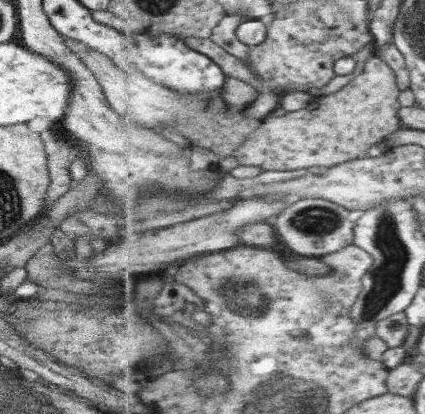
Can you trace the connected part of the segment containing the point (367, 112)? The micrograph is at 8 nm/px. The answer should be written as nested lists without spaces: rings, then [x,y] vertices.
[[[372,56],[363,73],[339,91],[313,99],[307,107],[285,116],[268,116],[234,156],[240,164],[260,166],[263,171],[324,170],[366,158],[372,146],[386,142],[386,136],[404,128],[400,118],[402,92],[396,71],[387,60]]]

